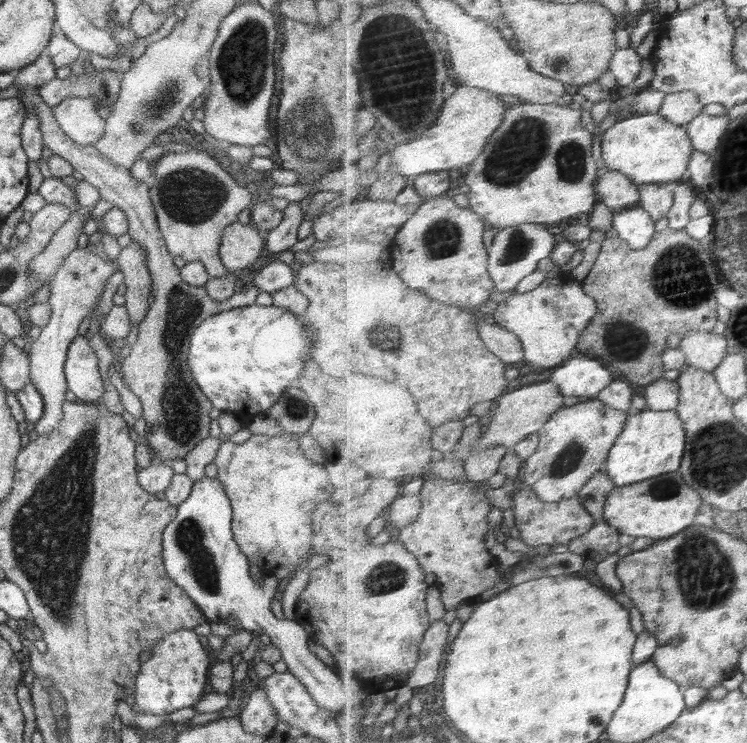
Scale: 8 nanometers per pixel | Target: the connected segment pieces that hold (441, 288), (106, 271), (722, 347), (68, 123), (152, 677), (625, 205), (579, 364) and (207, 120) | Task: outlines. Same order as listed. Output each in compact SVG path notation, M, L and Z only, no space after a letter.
M443 195L426 201L414 217L398 232L394 246L390 249L394 268L413 289L424 291L433 299L444 301L449 305L467 309L483 309L488 299L492 300L498 293L495 279L489 270L490 256L484 234L489 228L482 215L472 208L462 208L453 200L452 195Z
M86 247L76 249L64 259L49 285L51 293L48 304L51 306L48 325L42 328L41 334L34 339L27 354L30 361L31 383L41 394L43 400L43 415L35 422L35 430L42 436L56 428L63 417L62 407L66 402L67 380L64 363L67 359L68 347L78 335L80 324L86 316L90 316L96 306L103 286L108 278L118 271L119 267L111 265L96 248Z
M690 330L682 335L680 347L687 354L690 366L713 373L729 355L726 336L702 330Z
M67 96L52 109L61 129L76 144L95 145L103 137L105 118L99 114L99 104L94 97Z
M180 629L161 638L153 648L152 656L144 658L134 680L131 697L133 707L154 716L168 715L176 709L193 707L205 694L211 661L193 629Z
M609 170L600 180L600 202L610 206L618 216L624 210L636 208L642 202L640 184L626 174Z
M576 354L555 368L551 379L563 391L564 396L596 398L616 378L603 362Z
M242 3L232 9L220 23L210 51L211 83L204 102L203 125L219 142L256 146L270 136L268 108L274 96L275 12L266 11L260 3Z

